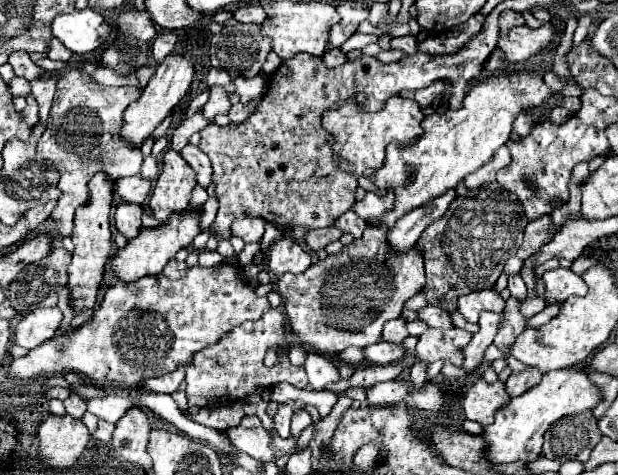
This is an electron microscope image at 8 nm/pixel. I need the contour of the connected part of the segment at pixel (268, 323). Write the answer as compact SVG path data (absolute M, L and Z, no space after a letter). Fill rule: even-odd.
M270 308L262 314L260 320L256 322L244 322L242 326L234 328L222 342L216 342L214 346L208 346L206 350L198 352L194 356L194 362L186 366L186 396L192 406L204 408L204 406L216 406L216 404L226 404L226 402L240 402L246 396L254 394L260 388L272 388L274 384L280 382L290 382L296 388L308 388L308 378L306 372L294 364L290 364L288 356L282 356L276 360L272 368L264 366L264 356L268 348L272 350L282 350L288 354L290 338L288 338L288 326L286 326L286 316Z

